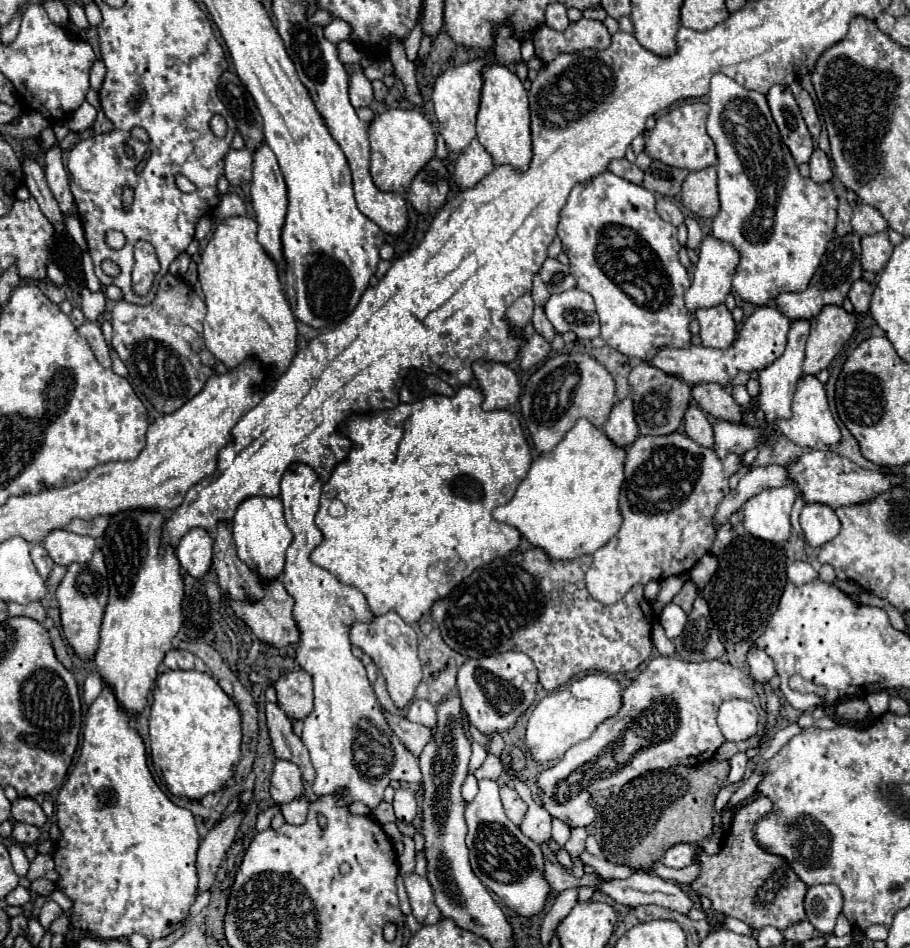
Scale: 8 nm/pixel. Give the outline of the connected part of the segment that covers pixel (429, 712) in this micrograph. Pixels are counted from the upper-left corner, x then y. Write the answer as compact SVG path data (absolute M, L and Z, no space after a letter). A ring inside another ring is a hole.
M412 700L408 706L406 718L410 722L434 728L436 726L436 706L428 704L428 700Z

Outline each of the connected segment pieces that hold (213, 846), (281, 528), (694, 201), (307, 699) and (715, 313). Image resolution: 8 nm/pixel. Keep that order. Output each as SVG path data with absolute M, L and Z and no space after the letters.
M238 808L236 812L232 812L230 816L222 818L210 832L208 836L200 842L198 848L198 878L200 878L200 888L198 892L204 892L212 886L216 870L226 854L226 850L230 848L230 844L236 838L236 830L240 826L240 822L244 820L244 808Z
M252 496L246 498L232 520L232 534L238 548L238 558L254 570L262 582L276 580L284 570L284 554L288 544L292 544L292 532L288 530L282 514L280 498L266 498L266 496Z
M716 166L690 172L682 184L682 202L698 218L714 218L720 210Z
M304 670L286 672L274 684L280 710L292 720L304 720L310 716L312 704L312 680Z
M720 304L716 308L698 308L694 316L700 322L700 338L706 348L728 348L736 338L732 312Z

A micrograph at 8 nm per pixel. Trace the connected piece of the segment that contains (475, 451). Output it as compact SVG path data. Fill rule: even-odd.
M480 360L472 364L472 370L482 390L462 386L452 398L434 394L416 404L398 404L388 412L350 416L342 424L354 448L322 486L316 526L322 530L324 540L314 548L310 560L332 572L342 584L360 590L376 616L394 610L404 622L418 622L430 612L432 604L448 596L464 576L494 558L508 556L520 544L522 536L514 526L500 524L492 518L492 510L514 496L532 464L530 446L518 416L502 410L520 398L520 382L516 372L502 362ZM484 398L490 400L492 412L486 412L482 404ZM334 498L346 504L342 518L328 514L328 506Z

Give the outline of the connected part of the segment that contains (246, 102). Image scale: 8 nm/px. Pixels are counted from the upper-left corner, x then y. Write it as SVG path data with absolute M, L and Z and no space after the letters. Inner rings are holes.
M228 70L218 82L218 96L226 110L232 114L238 134L244 138L244 144L250 152L256 152L264 142L264 124L262 116L254 104L254 98L244 88L236 72Z

